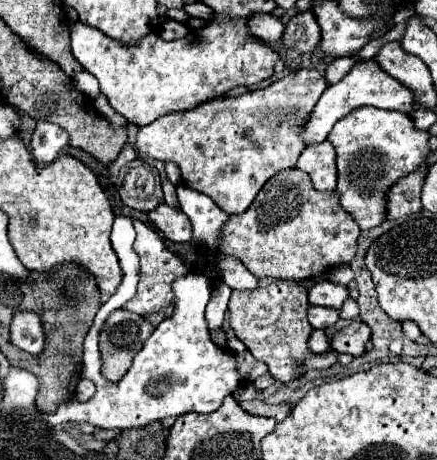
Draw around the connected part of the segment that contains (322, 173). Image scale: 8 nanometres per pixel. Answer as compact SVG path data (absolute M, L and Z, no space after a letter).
M329 141L303 149L303 153L299 155L297 167L311 175L313 187L317 187L319 191L333 191L337 187L335 149L331 147Z

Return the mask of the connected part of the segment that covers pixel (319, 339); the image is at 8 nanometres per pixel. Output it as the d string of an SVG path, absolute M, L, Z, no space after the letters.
M315 329L315 331L311 333L309 347L311 347L311 351L313 351L313 353L325 353L325 351L329 351L329 349L331 349L331 345L329 345L329 341L327 341L327 337L325 337L325 331L323 331L323 329Z

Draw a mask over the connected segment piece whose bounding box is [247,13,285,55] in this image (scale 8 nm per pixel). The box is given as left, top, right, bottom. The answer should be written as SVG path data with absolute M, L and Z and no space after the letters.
M253 13L251 17L247 17L247 27L249 27L249 31L255 37L267 41L281 55L283 49L277 47L277 41L281 39L281 33L285 29L285 25L281 23L281 19L273 17L269 13Z

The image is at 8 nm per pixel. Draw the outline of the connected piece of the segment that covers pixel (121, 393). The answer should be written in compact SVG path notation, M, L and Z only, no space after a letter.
M119 215L115 217L113 231L111 231L111 243L115 245L115 253L123 271L123 281L115 295L99 307L95 321L85 337L85 353L83 353L83 369L81 375L87 379L93 379L97 393L87 403L61 403L59 409L53 415L45 415L37 411L37 395L39 395L39 382L35 375L23 369L11 369L9 377L5 379L5 397L3 407L9 411L31 413L33 417L41 417L43 423L57 427L65 421L85 421L101 429L133 429L133 427L145 427L153 421L161 421L165 417L179 417L185 413L211 413L215 411L225 395L231 395L243 379L239 377L235 369L235 357L231 351L217 347L207 333L207 321L205 321L205 305L211 295L213 281L205 273L187 273L171 283L171 289L175 293L173 303L173 315L161 321L161 325L153 331L149 337L149 343L143 345L139 353L135 353L131 371L117 383L111 383L103 379L101 374L101 355L99 355L99 335L107 321L107 315L111 315L115 309L123 307L137 293L139 281L140 258L135 253L133 243L135 241L135 229L129 217Z

